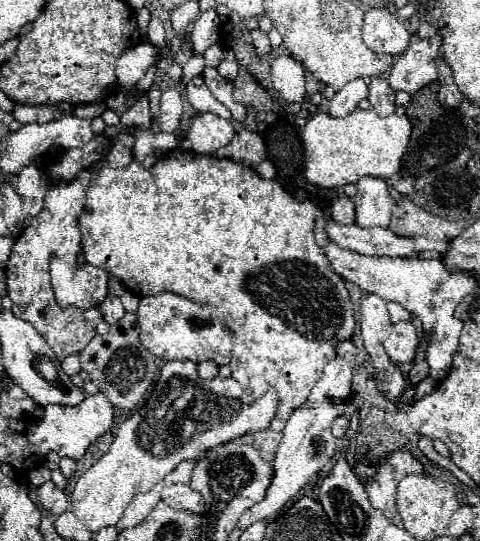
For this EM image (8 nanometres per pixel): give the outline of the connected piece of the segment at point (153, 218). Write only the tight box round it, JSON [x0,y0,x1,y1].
[78,148,356,462]

